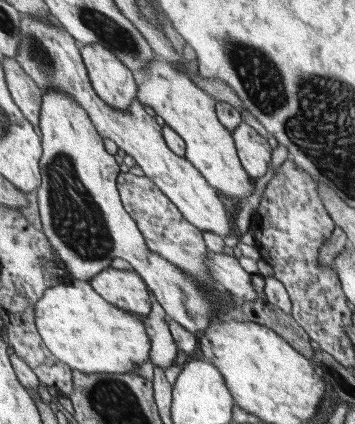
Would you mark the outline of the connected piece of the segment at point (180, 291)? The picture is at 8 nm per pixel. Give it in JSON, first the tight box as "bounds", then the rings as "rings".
{"bounds":[37,88,240,337],"rings":[[[49,88],[44,92],[39,127],[42,134],[44,154],[40,166],[42,167],[43,183],[38,189],[37,203],[41,215],[42,230],[57,248],[66,268],[73,277],[89,282],[103,270],[111,267],[111,261],[120,257],[132,265],[147,282],[148,287],[156,296],[158,302],[165,308],[169,318],[183,325],[187,332],[199,337],[205,332],[217,315],[225,313],[240,300],[226,293],[227,289],[219,285],[201,285],[180,267],[173,265],[158,253],[150,250],[146,237],[139,229],[135,218],[126,210],[122,195],[118,188],[118,177],[121,165],[116,154],[111,155],[105,147],[103,136],[95,127],[88,111],[67,92]]]}

